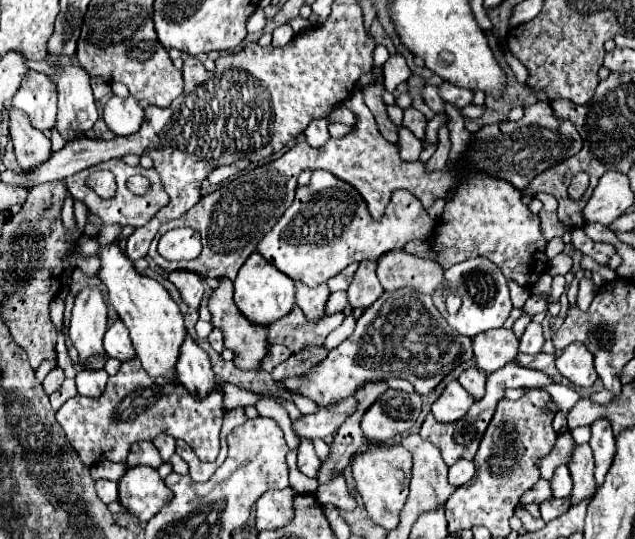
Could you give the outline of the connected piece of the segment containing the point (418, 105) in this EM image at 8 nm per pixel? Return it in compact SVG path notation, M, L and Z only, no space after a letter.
M411 75L409 81L407 81L407 87L409 87L409 95L411 95L411 107L415 107L417 111L421 111L423 115L427 115L427 121L435 115L427 105L425 101L421 99L421 89L423 89L425 81L419 77L419 75Z

